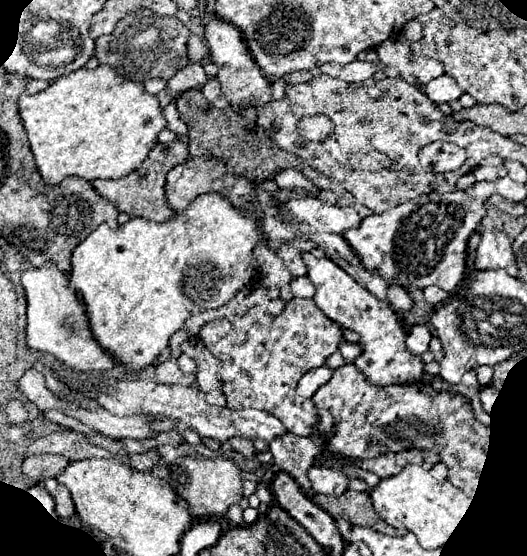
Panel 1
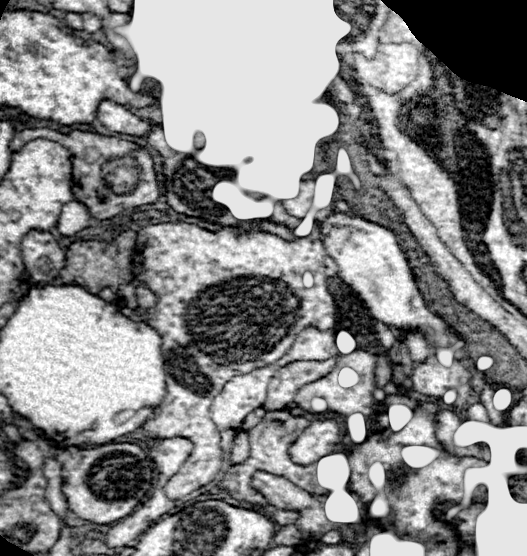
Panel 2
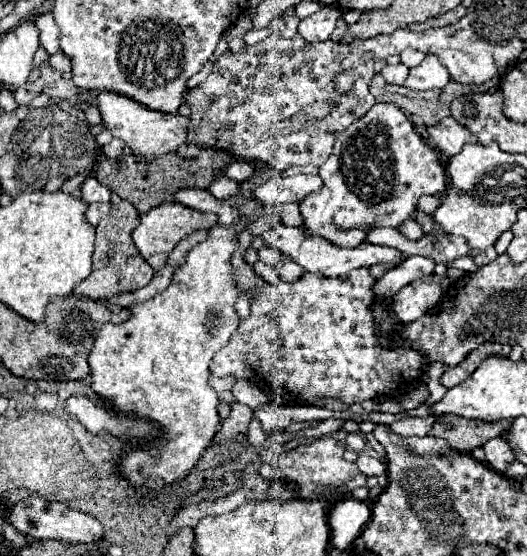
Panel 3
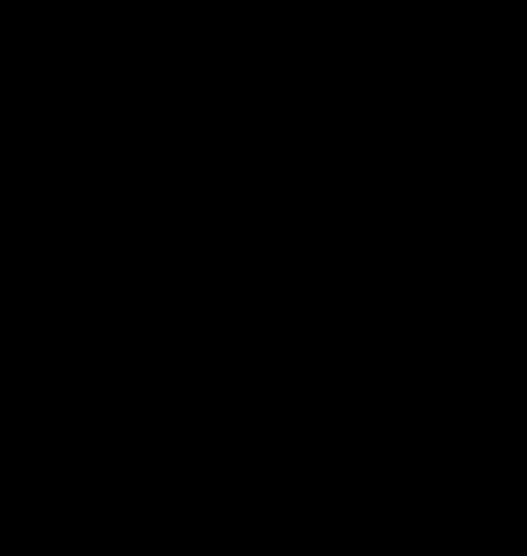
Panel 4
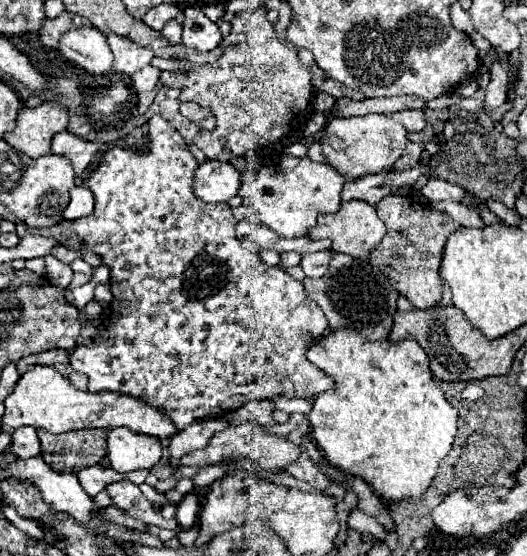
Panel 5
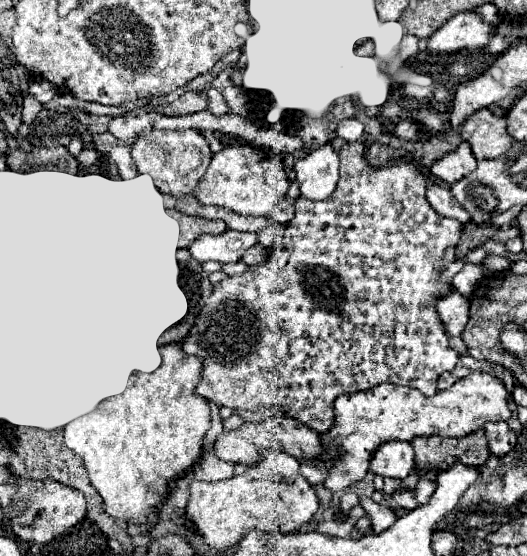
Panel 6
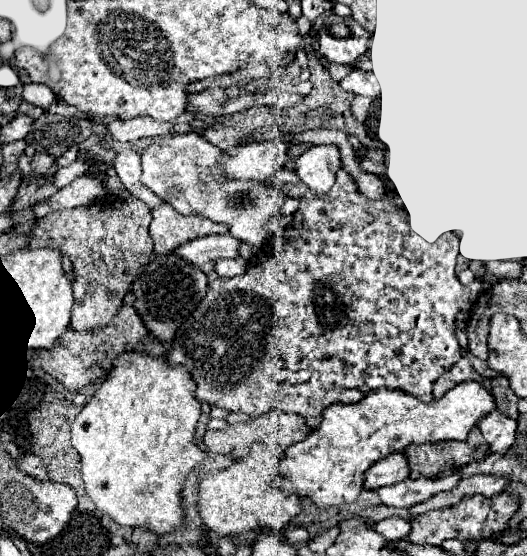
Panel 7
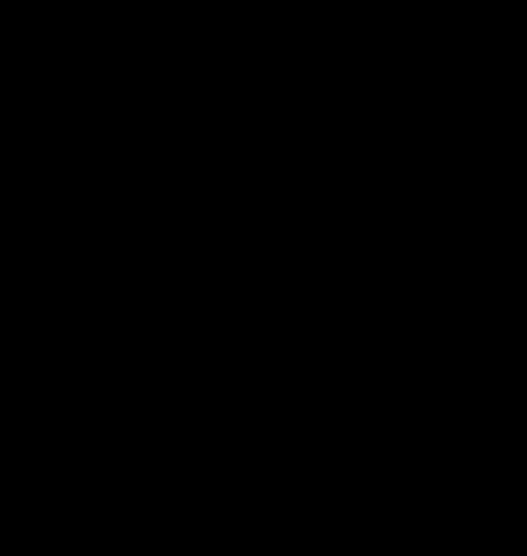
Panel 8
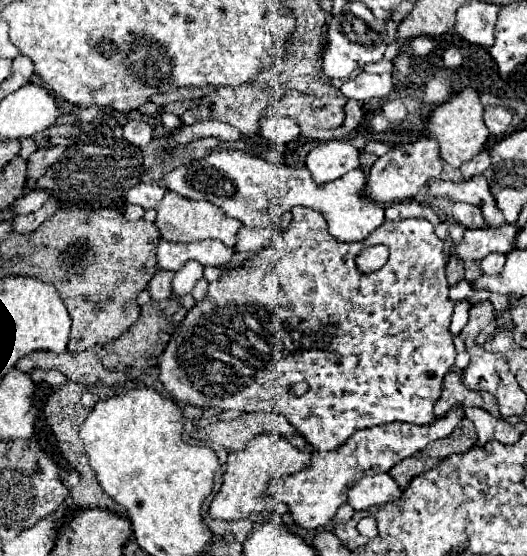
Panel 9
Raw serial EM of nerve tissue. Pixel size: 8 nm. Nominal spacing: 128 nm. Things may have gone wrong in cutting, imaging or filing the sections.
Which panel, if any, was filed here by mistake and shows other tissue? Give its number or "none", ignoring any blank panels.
2

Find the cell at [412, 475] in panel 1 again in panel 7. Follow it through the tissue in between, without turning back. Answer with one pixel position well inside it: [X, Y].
[329, 468]

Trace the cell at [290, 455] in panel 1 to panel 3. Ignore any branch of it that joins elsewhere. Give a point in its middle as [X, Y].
[438, 499]

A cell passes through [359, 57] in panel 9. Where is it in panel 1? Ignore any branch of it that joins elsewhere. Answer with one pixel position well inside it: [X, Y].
[444, 90]

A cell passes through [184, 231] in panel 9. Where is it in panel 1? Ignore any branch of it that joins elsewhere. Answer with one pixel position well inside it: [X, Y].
[203, 176]

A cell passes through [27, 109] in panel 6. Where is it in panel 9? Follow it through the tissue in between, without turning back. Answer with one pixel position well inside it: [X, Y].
[0, 154]

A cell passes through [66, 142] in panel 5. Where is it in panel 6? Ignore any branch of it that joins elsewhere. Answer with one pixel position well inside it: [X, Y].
[453, 167]

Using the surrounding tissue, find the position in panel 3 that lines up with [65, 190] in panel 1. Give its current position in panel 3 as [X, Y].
[49, 310]

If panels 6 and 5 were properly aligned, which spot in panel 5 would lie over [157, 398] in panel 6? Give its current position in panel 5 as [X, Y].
[369, 398]

